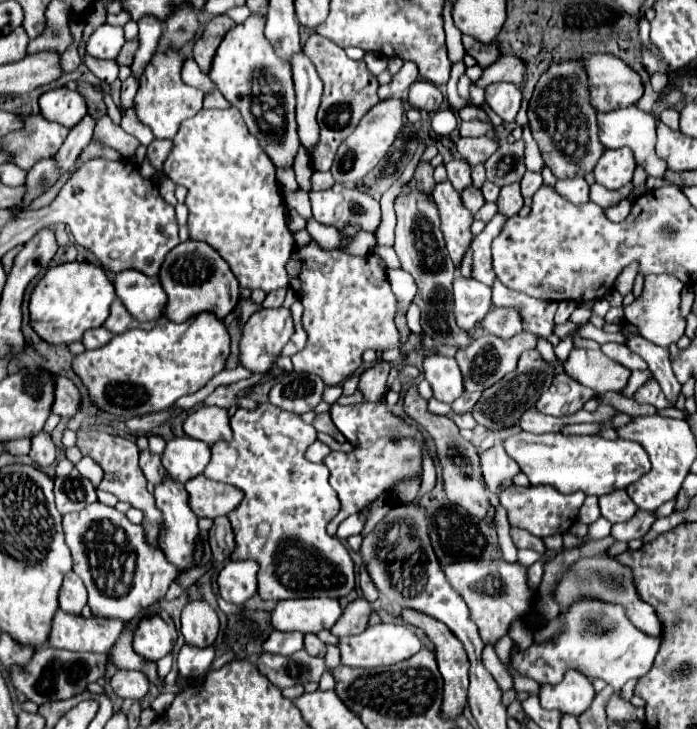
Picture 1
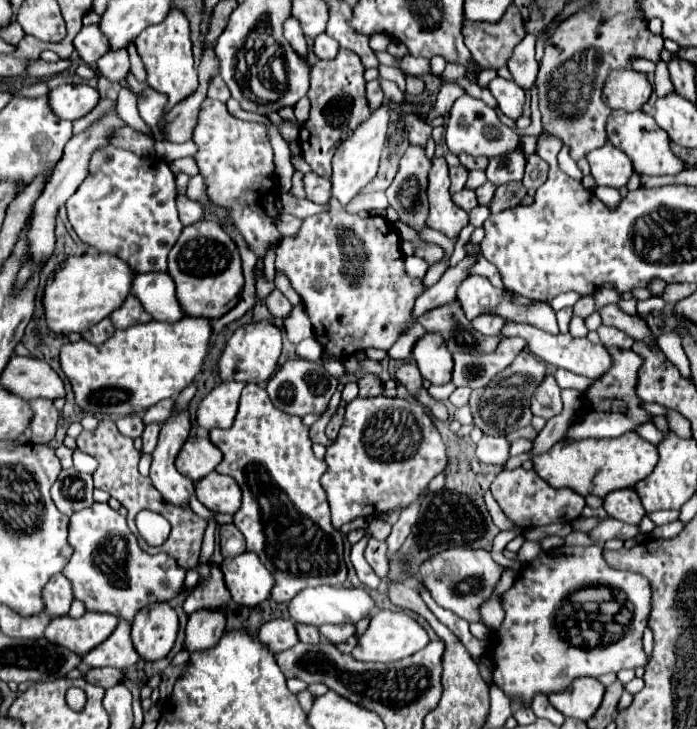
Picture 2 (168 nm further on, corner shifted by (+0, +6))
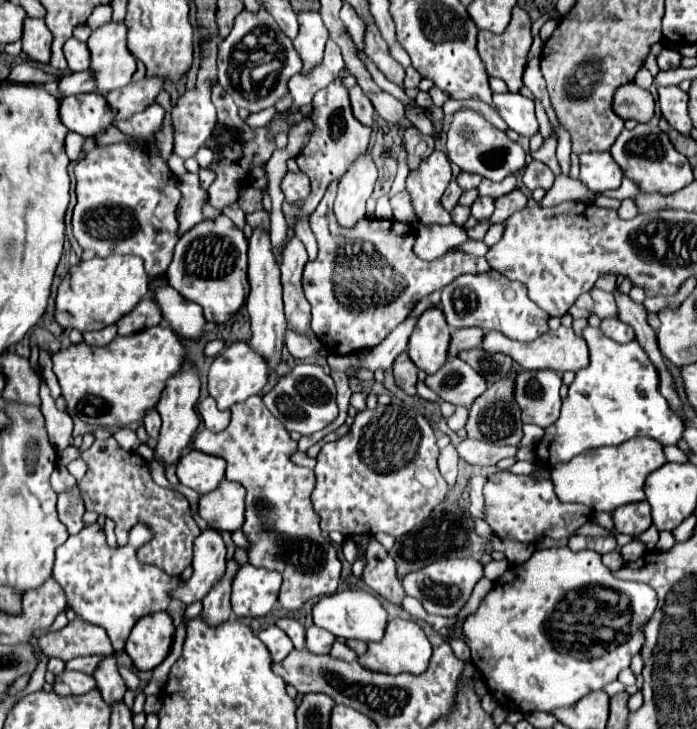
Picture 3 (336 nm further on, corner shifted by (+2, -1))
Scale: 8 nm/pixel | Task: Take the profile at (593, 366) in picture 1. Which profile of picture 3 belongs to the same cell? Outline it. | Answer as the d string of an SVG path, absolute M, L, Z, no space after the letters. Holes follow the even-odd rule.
M558 327L556 331L546 331L544 335L540 335L538 339L530 341L530 343L520 343L520 341L512 341L504 335L500 335L498 331L486 331L484 339L482 339L482 349L488 351L490 355L502 353L512 357L516 363L520 363L524 369L552 369L558 373L564 371L578 371L582 367L588 365L588 347L584 343L582 337L578 337L572 327Z

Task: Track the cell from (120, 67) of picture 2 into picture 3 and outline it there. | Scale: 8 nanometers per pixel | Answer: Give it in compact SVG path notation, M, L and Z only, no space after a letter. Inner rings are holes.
M80 71L80 73L70 73L62 79L58 79L58 91L64 97L78 95L78 93L90 93L94 91L92 83L92 71Z

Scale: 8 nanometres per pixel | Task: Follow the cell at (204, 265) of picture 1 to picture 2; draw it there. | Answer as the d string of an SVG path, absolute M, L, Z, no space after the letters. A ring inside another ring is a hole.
M198 220L182 230L168 256L168 272L176 284L178 302L186 316L224 316L238 304L244 286L240 254L234 240L230 240L230 236L210 220Z

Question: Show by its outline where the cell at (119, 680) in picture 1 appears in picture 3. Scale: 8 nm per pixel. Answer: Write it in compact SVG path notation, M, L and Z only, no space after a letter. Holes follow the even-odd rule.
M62 671L60 675L56 675L56 681L52 685L54 693L58 695L84 695L90 689L96 687L96 681L92 675L80 673L80 671Z

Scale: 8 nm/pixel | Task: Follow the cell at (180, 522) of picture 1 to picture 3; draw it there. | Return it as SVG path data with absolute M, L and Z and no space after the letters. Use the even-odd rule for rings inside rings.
M182 363L182 369L176 375L172 375L172 379L168 379L168 383L164 387L164 395L160 397L160 403L156 405L156 409L162 417L162 429L160 429L156 455L164 461L164 467L170 463L176 463L180 459L180 453L184 451L184 447L188 447L188 443L192 441L192 435L200 423L196 409L194 409L198 397L200 397L198 371L194 367L190 367L188 363Z

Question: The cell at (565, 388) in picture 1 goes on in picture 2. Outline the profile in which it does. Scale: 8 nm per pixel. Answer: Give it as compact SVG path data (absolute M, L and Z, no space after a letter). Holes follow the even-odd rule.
M546 376L546 380L538 386L538 390L532 396L532 414L542 416L542 418L552 418L562 412L562 390L556 384L554 376Z

